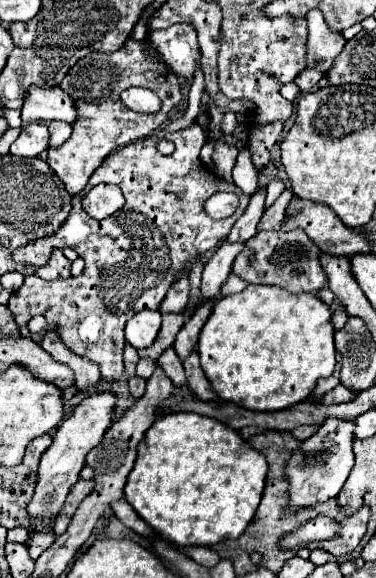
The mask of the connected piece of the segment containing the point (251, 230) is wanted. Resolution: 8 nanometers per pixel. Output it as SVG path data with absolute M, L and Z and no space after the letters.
M262 187L258 193L250 197L250 203L244 211L244 215L234 223L228 241L248 241L258 233L256 225L264 213L264 201L266 201L266 187Z

